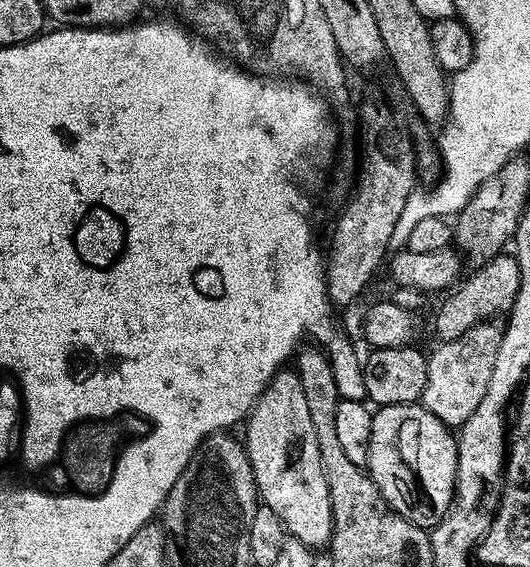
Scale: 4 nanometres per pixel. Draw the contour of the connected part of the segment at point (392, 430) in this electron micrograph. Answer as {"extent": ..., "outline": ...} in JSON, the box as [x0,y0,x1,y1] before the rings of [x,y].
{"extent":[365,403,458,531],"outline":[[[421,403],[384,405],[374,413],[372,439],[368,443],[365,468],[376,483],[382,498],[400,516],[427,531],[439,525],[454,503],[458,483],[458,443],[451,426],[429,413]]]}

